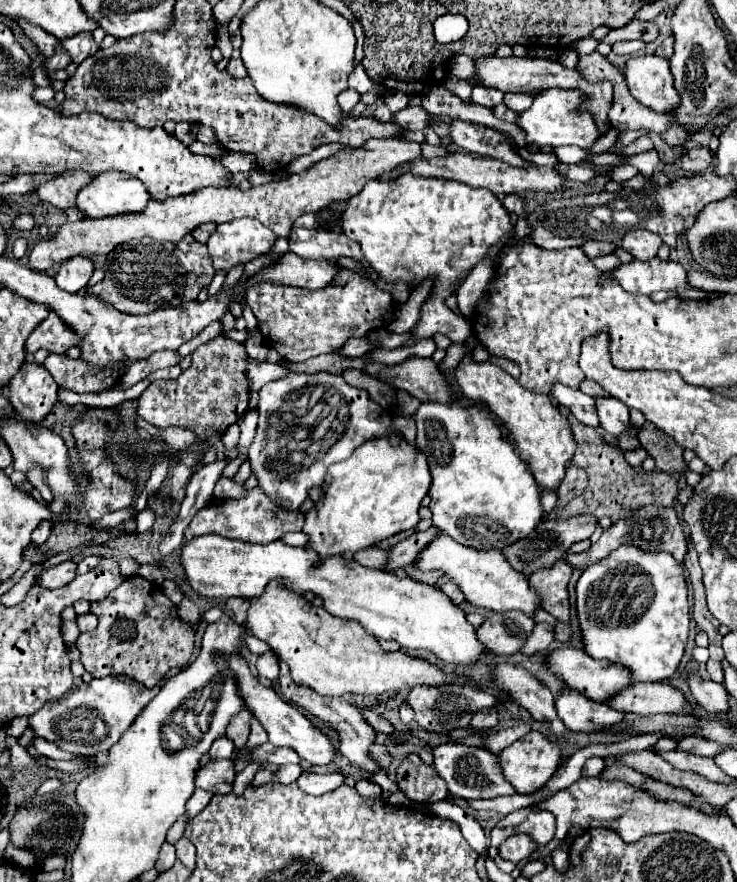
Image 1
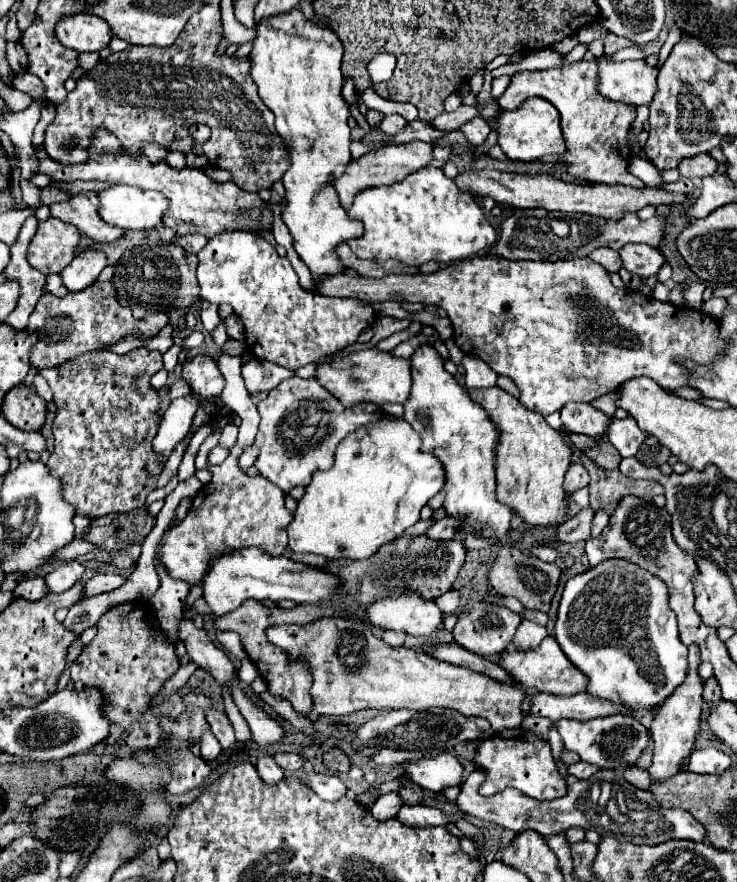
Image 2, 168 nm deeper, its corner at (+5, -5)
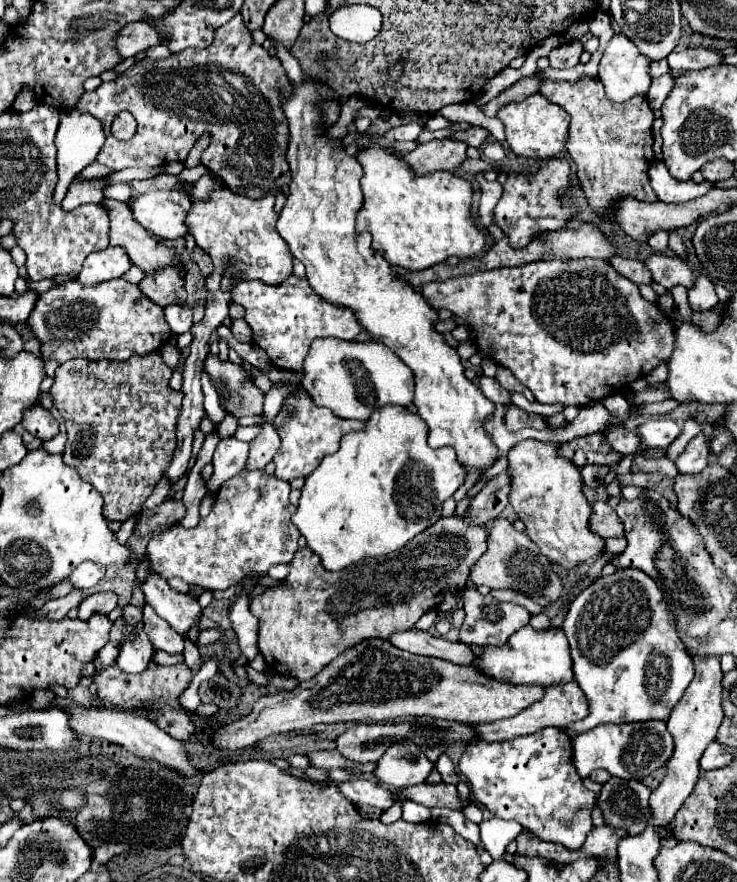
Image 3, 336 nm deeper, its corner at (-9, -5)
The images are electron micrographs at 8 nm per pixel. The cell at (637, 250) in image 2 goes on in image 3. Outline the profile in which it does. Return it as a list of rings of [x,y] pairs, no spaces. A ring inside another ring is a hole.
[[[651,253],[645,259],[647,269],[653,275],[653,281],[663,285],[665,289],[673,289],[675,285],[685,285],[691,287],[695,277],[689,265],[677,257],[677,255],[667,255],[667,253]]]

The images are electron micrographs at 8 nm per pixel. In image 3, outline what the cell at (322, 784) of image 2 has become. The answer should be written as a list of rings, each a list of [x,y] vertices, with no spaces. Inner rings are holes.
[[[351,779],[347,783],[341,783],[339,791],[355,805],[375,805],[383,811],[391,807],[391,801],[389,801],[391,793],[367,779]]]

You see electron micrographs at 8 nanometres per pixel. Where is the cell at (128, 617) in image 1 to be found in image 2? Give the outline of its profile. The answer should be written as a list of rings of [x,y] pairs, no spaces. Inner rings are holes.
[[[123,603],[109,609],[97,623],[95,639],[85,647],[81,657],[69,667],[71,679],[81,681],[85,687],[101,691],[105,703],[105,717],[127,731],[127,747],[155,747],[167,739],[167,733],[161,729],[159,719],[169,717],[177,719],[185,707],[181,707],[179,693],[173,693],[169,699],[153,705],[159,697],[167,679],[179,669],[179,659],[175,657],[173,645],[163,641],[157,631],[149,629],[145,607],[139,603]]]

